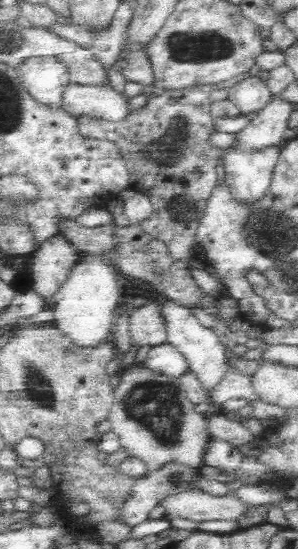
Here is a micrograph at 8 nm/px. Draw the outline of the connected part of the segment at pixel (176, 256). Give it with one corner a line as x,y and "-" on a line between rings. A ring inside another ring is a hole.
230,78
225,82
220,82
213,85
200,85
186,87
186,89
164,90
163,94
159,96
151,96
148,100
148,103
146,103
146,105
143,107
139,107
139,109
136,110
130,110
121,120
107,120
94,117
80,117
78,119
78,130
80,130
80,134
84,136
90,136
90,138
110,141
119,149
119,152
121,153
121,156
127,165
128,171
130,172
129,177
131,180
131,188
135,190
135,192
139,192
140,194
146,195
148,198
150,198
150,202
153,205
152,215
148,217
148,219
145,219
143,222
138,224
142,226
142,229
148,232
154,239
163,241
167,245
167,252
174,261
192,261
196,256
196,251
193,247
193,235
195,229
198,227
199,219
205,212
207,201
211,197
212,188
216,185
216,167
221,164
221,155
223,150
219,150
218,148
212,146
212,144
210,144
208,141
210,135
215,132
213,117
211,116
211,108
209,107
211,104
209,95
214,89
228,89
234,84
234,81
232,81
232,78

